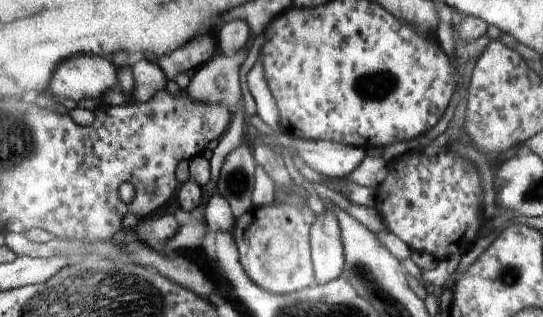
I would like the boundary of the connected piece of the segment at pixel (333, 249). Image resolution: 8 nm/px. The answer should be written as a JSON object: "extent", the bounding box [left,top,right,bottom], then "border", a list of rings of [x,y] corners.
{"extent":[315,210,345,284],"border":[[[326,210],[315,216],[315,282],[327,284],[343,272],[345,245],[334,212]]]}

